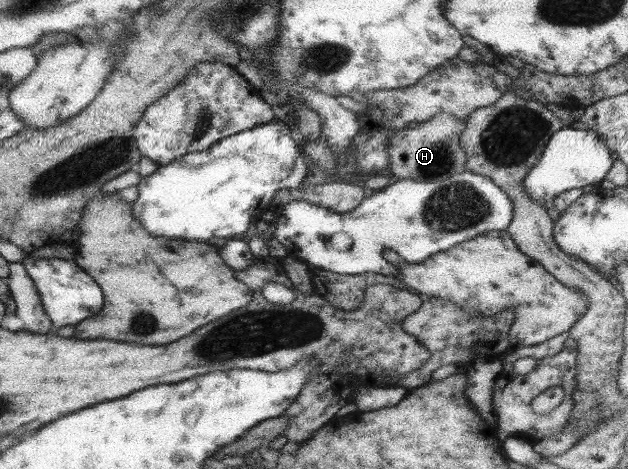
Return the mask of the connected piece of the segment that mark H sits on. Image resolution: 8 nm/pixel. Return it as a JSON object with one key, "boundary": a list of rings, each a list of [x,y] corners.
{"boundary":[[[438,113],[432,119],[409,126],[388,137],[388,168],[399,179],[436,182],[465,170],[464,151],[460,148],[460,134],[466,128],[466,118],[456,119],[448,113]]]}

